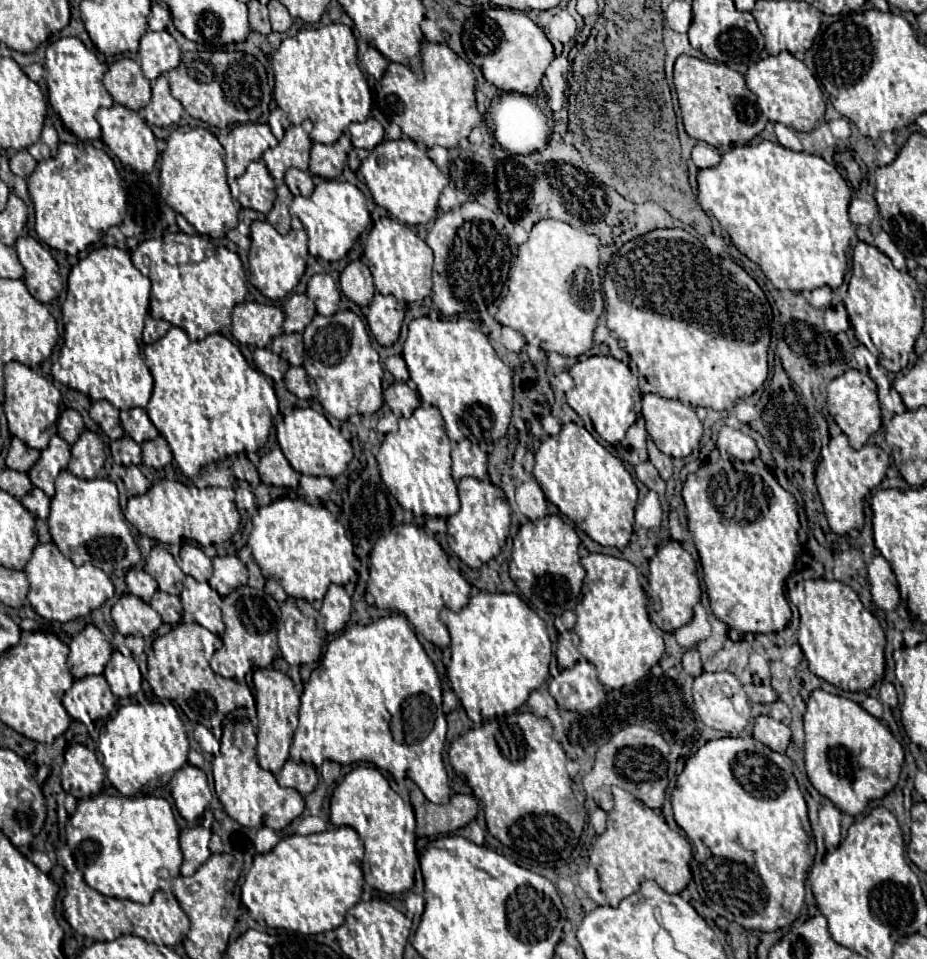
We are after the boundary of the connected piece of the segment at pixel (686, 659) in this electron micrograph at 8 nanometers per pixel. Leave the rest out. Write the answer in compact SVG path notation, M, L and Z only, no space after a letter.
M686 650L684 656L682 656L682 666L686 670L686 674L690 676L700 676L702 674L702 662L700 662L700 656L696 650Z

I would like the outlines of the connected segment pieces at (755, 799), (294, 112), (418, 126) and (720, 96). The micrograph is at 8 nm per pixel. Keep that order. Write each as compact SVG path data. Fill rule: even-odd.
M726 736L726 738L718 738L718 740L710 740L706 742L684 766L682 774L678 776L676 787L671 794L671 804L674 818L676 818L676 824L686 832L686 836L690 838L690 842L694 844L694 858L700 862L700 872L702 872L702 886L704 886L704 892L706 892L706 898L708 898L708 904L712 910L716 910L720 916L724 916L726 920L730 922L736 922L740 926L744 926L746 930L760 930L760 932L772 932L772 930L778 930L778 928L784 928L784 926L790 926L798 916L804 906L805 901L805 880L806 872L808 868L812 866L812 860L814 860L814 842L812 842L812 830L810 830L810 822L808 822L808 810L806 810L806 802L804 802L804 796L798 788L798 782L794 778L794 772L792 772L792 760L786 756L786 754L778 754L778 752L772 752L768 746L756 742L754 738L732 738L732 736ZM762 876L766 878L768 886L770 886L770 892L766 894L766 890L762 890L764 886L764 880ZM766 876L780 876L782 882L792 882L792 910L786 914L786 910L782 910L786 904L784 904L784 890L776 888L772 878L766 878Z
M328 24L314 30L304 28L296 36L286 38L272 56L272 70L278 108L286 112L292 124L312 120L312 142L334 144L346 132L348 124L364 122L370 116L370 86L358 68L356 38L344 24Z
M424 42L422 46L422 68L426 68L426 78L420 80L406 66L392 62L380 80L378 106L386 118L398 124L414 142L426 148L456 148L460 140L468 138L472 128L482 122L474 98L474 72L446 44Z
M680 56L674 64L674 86L684 130L688 132L688 136L714 148L748 144L756 134L764 130L768 122L758 108L756 94L746 88L744 76L730 70L726 64Z

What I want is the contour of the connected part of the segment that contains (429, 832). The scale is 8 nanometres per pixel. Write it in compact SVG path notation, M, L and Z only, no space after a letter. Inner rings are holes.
M408 780L410 802L416 814L416 834L424 836L444 836L470 824L478 814L478 802L474 796L454 794L448 804L432 804L420 792L420 788Z

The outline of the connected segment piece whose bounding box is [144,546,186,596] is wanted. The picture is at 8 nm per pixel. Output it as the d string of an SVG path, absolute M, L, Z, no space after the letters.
M154 546L148 560L146 560L144 570L158 582L158 588L162 592L176 594L176 596L180 594L180 588L184 584L186 574L178 568L178 564L174 562L172 554L166 548Z

